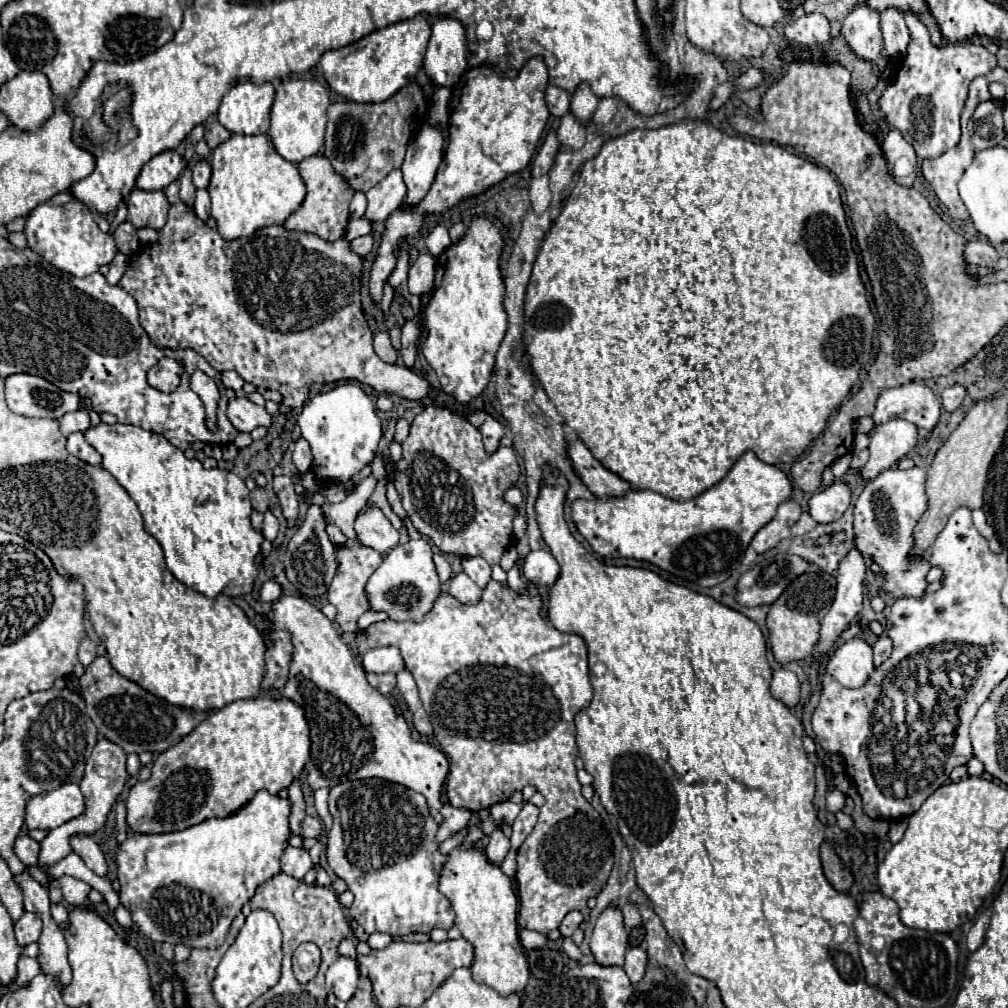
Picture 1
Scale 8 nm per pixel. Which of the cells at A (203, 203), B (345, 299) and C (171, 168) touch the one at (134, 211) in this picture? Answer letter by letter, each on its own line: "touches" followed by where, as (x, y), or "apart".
A: apart
B: touches (166, 219)
C: touches (147, 190)

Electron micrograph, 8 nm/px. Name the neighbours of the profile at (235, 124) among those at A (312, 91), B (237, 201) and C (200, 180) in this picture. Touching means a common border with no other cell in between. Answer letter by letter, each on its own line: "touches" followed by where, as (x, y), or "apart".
A: touches (270, 115)
B: touches (247, 134)
C: apart

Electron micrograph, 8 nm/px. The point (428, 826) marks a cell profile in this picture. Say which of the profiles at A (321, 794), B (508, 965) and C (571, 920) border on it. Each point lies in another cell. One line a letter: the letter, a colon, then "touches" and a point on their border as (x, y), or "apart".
A: touches (329, 811)
B: touches (443, 894)
C: apart

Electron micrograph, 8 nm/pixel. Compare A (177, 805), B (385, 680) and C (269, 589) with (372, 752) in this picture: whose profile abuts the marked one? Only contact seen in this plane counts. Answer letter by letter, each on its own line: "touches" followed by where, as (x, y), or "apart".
A: touches (307, 727)
B: touches (375, 687)
C: touches (277, 598)

